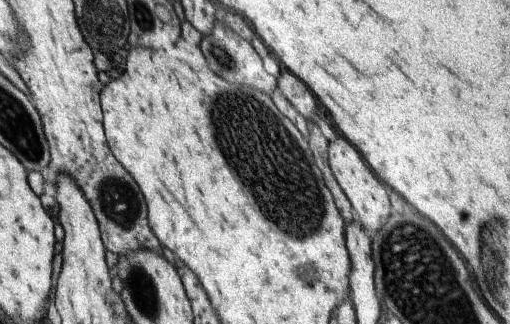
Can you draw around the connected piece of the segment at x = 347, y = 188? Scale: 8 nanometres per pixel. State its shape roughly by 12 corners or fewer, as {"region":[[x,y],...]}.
{"region":[[339,136],[328,161],[373,238],[393,208],[388,187]]}

